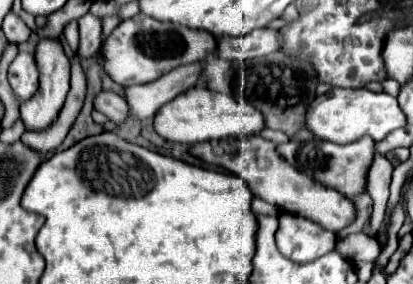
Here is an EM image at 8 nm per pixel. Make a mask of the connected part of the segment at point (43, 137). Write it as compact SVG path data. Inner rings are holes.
M74 56L70 92L66 96L66 102L64 102L60 114L56 116L56 120L46 130L42 130L42 132L24 132L22 142L28 144L30 148L38 150L38 152L48 152L48 150L58 148L62 144L62 140L66 138L70 126L74 124L80 108L82 108L84 94L86 94L86 78L84 78L84 72L80 68L78 58Z

